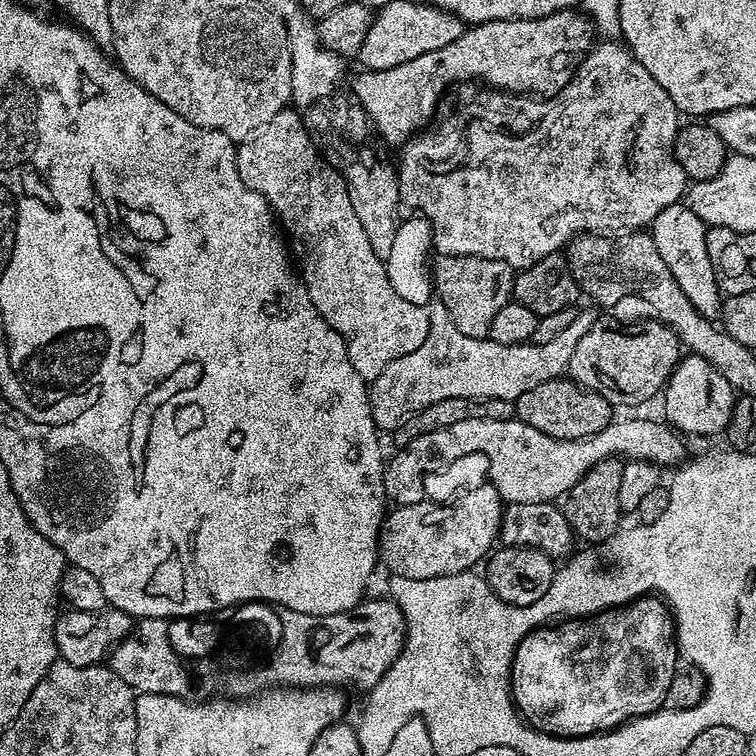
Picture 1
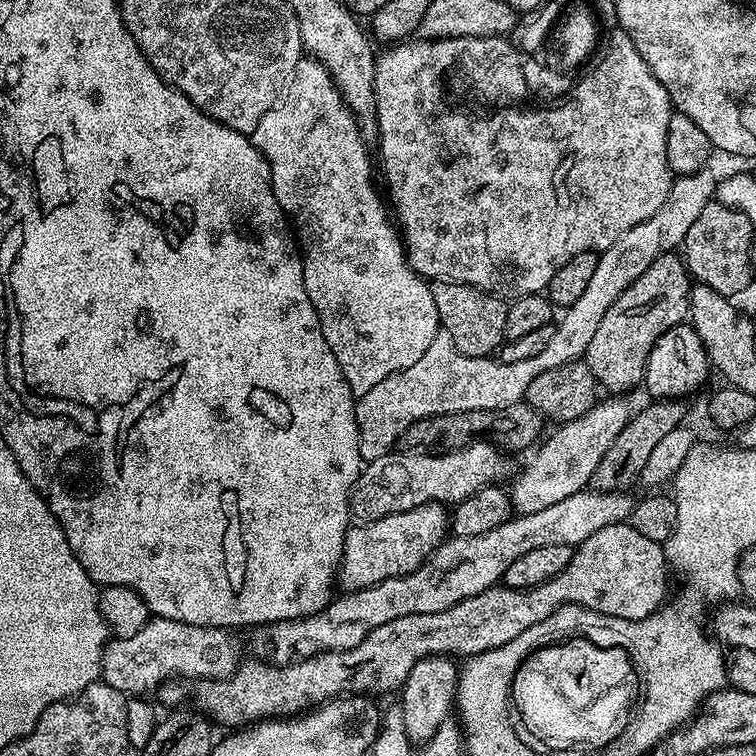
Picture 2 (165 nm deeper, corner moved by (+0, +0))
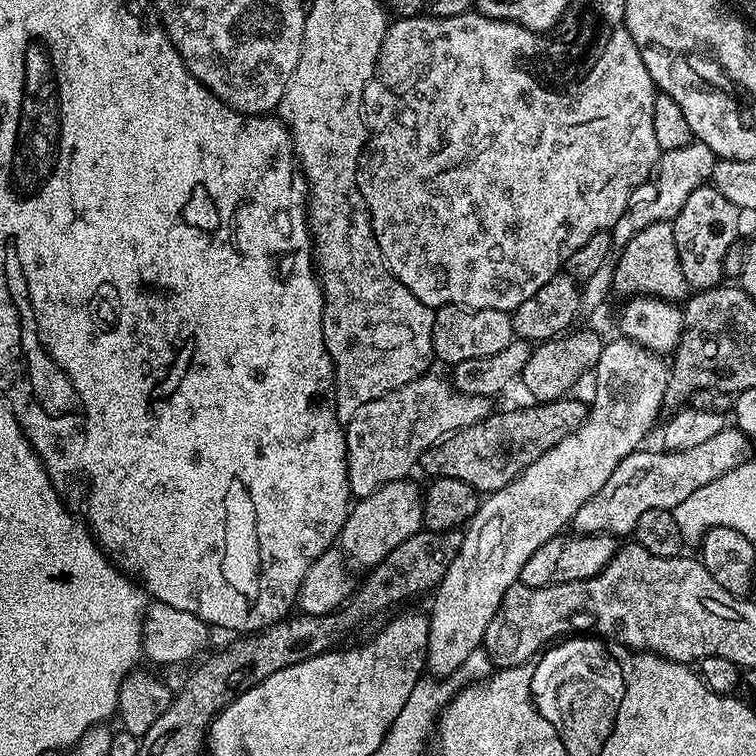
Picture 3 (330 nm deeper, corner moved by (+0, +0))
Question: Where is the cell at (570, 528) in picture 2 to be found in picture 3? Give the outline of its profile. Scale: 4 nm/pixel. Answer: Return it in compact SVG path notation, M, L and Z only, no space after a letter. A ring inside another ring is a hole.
M725 426L714 438L702 442L702 446L693 446L691 450L670 452L644 452L637 450L630 453L606 478L606 486L598 490L584 503L582 510L573 518L571 527L577 533L593 536L599 532L606 532L610 536L623 538L624 535L635 533L638 518L646 514L646 510L675 510L679 504L686 502L694 490L702 490L714 478L722 478L722 474L730 474L739 464L749 459L749 437L745 436L735 426Z

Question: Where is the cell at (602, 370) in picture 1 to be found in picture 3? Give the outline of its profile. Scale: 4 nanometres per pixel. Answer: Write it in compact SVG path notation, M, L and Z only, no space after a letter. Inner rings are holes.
M659 220L646 226L646 230L638 230L638 234L634 234L634 238L630 238L630 242L626 242L626 246L619 249L612 269L612 287L617 293L620 291L624 298L656 296L660 300L687 301L690 289L686 274L682 274L682 262L678 262L678 246L674 246L674 230L669 221Z

